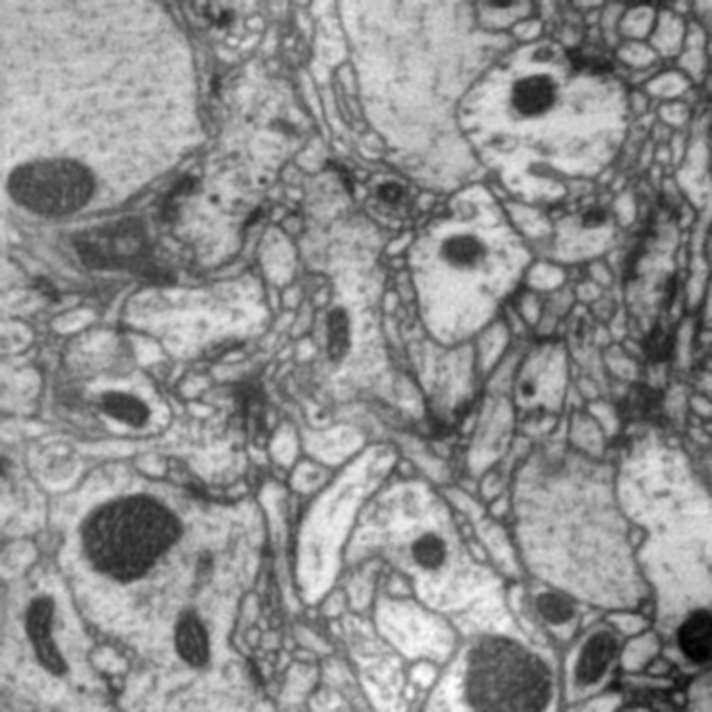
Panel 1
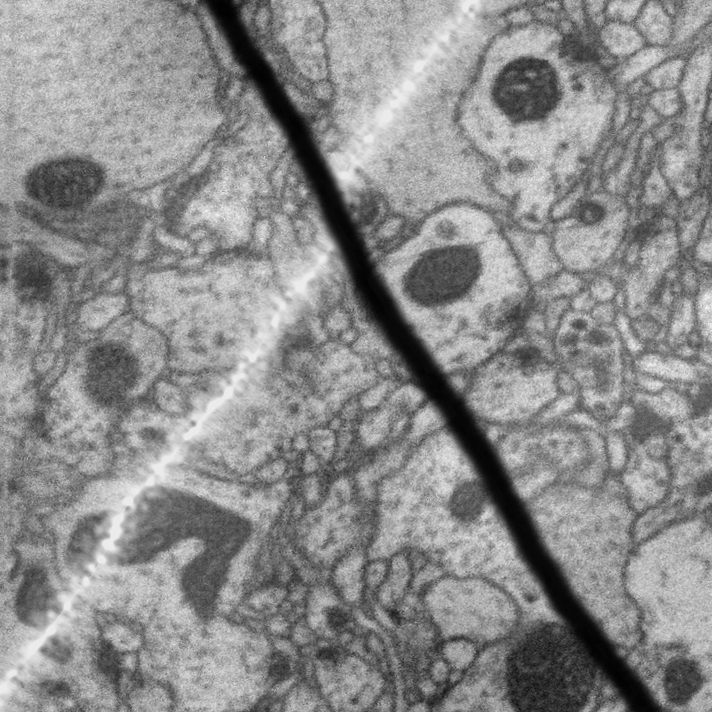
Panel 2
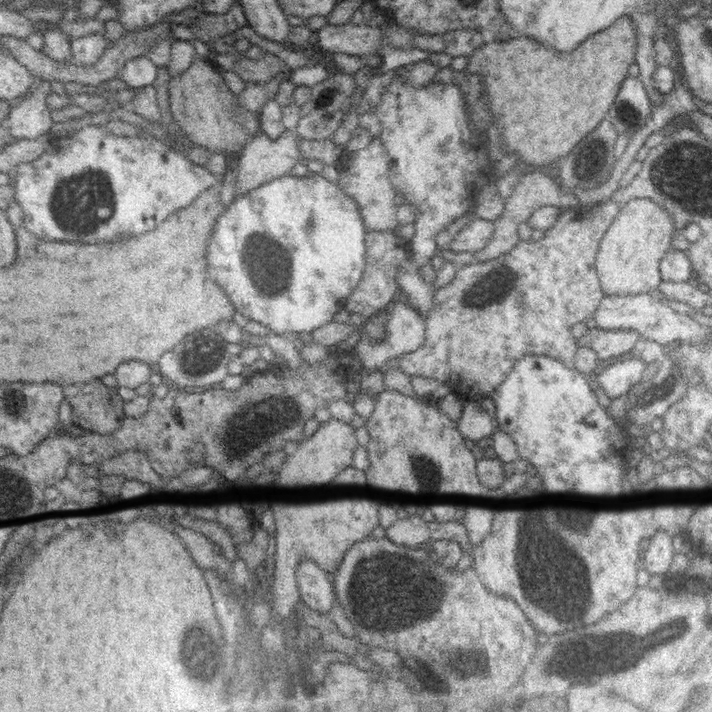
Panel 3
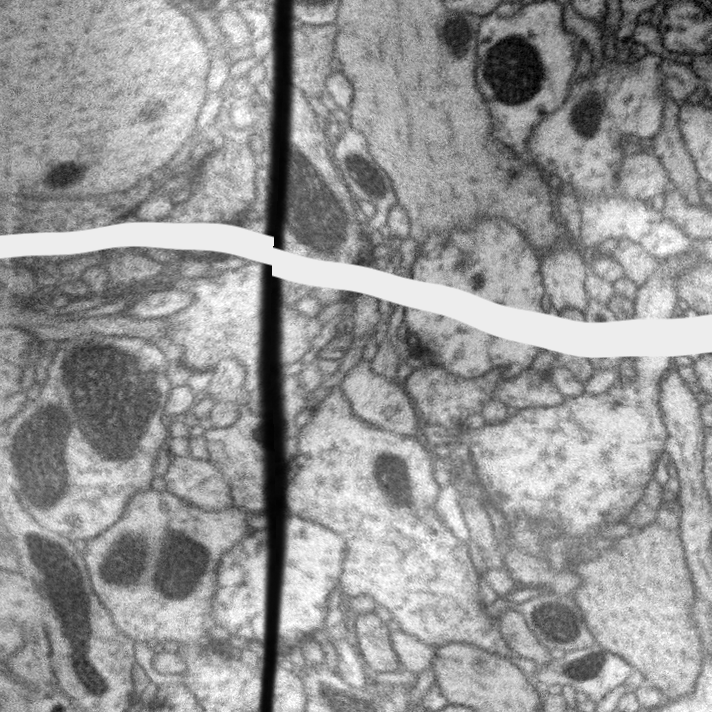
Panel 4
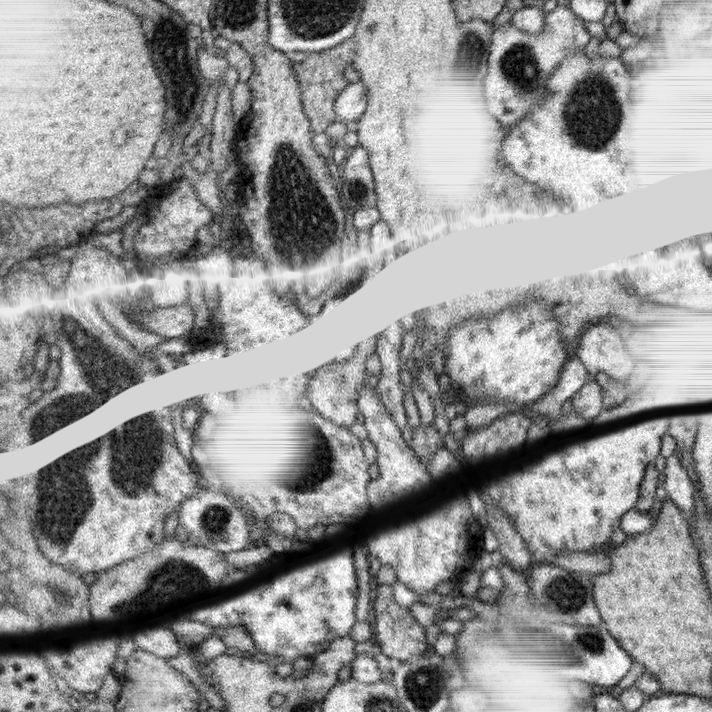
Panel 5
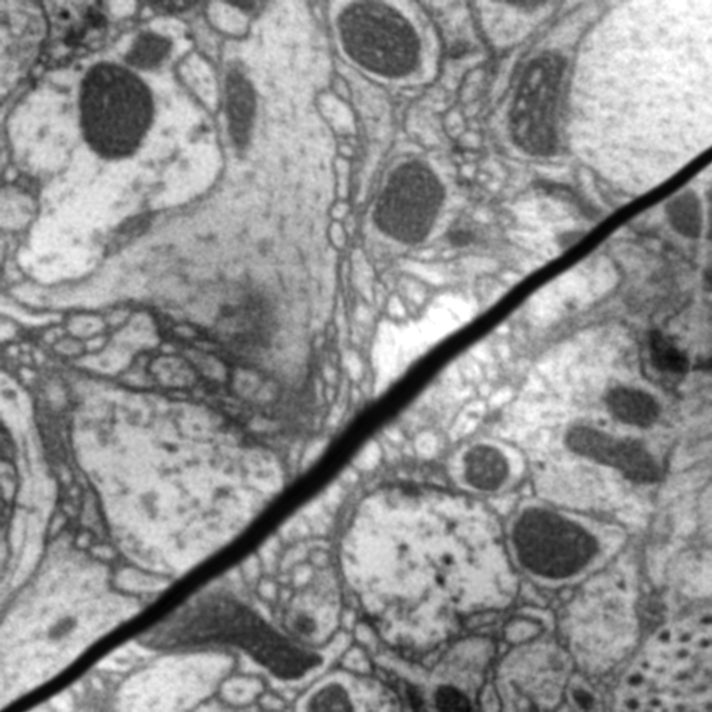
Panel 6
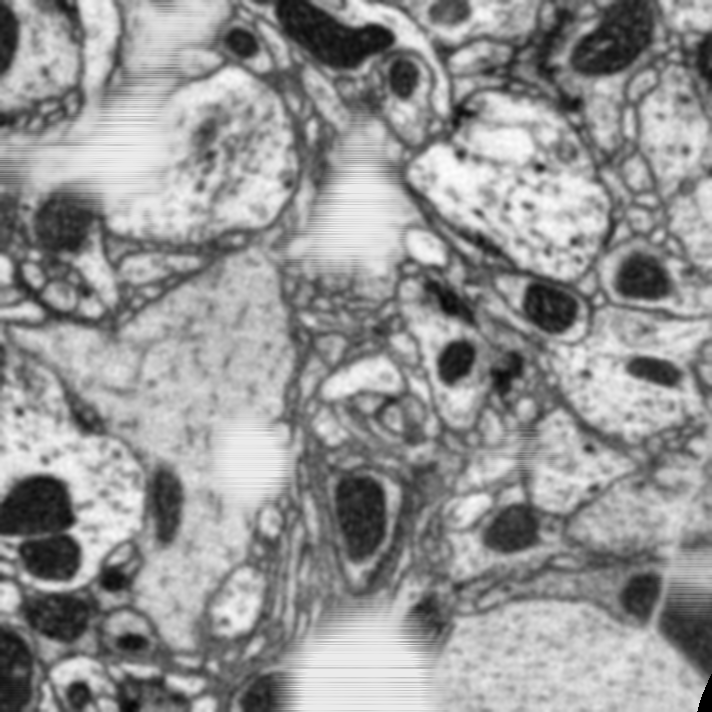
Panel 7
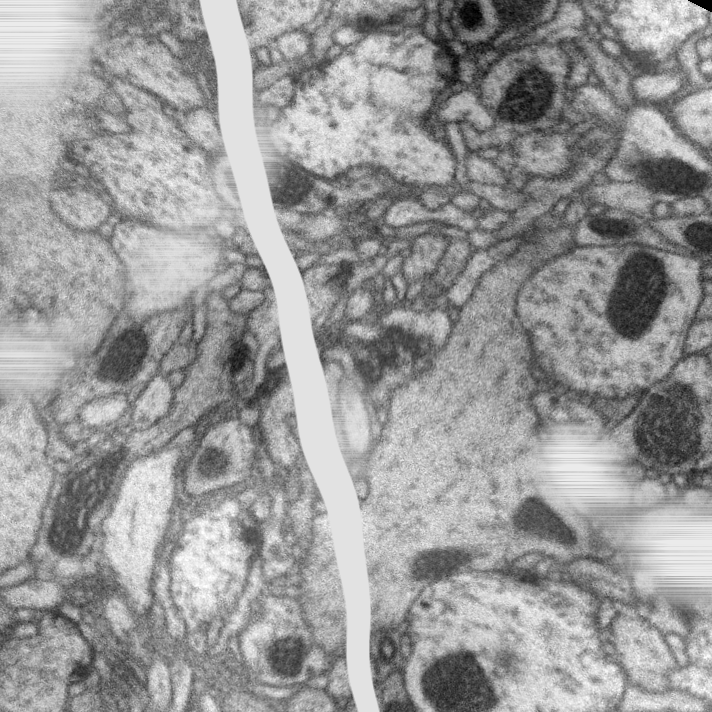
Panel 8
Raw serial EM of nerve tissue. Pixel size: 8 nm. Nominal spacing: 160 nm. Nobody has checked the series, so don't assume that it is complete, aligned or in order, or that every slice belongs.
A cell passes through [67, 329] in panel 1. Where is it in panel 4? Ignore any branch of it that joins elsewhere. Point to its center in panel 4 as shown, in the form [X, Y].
[157, 305]

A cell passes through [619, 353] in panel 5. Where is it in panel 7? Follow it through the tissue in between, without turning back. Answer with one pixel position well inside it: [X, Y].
[56, 196]

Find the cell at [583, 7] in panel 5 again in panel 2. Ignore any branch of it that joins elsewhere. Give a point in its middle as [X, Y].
[622, 39]

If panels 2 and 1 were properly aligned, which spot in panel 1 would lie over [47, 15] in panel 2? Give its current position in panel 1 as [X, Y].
[32, 10]

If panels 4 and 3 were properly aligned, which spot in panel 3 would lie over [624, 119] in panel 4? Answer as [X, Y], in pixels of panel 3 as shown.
[136, 88]

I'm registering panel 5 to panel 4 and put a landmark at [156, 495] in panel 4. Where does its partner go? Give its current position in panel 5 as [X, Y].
[167, 528]

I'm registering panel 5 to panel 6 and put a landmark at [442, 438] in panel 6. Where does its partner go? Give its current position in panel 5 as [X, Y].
[265, 506]

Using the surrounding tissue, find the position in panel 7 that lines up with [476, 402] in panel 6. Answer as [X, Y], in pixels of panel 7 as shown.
[532, 361]

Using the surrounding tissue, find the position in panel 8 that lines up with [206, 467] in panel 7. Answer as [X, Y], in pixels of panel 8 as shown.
[391, 549]

